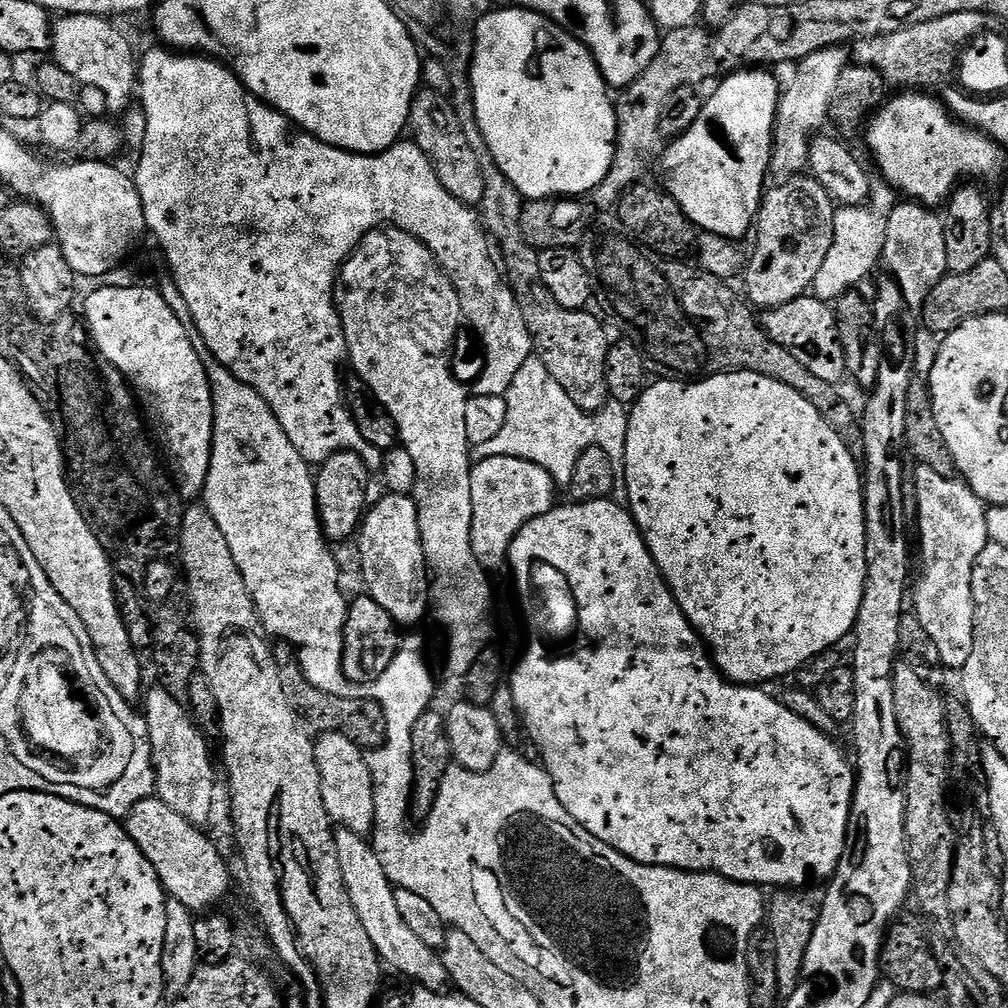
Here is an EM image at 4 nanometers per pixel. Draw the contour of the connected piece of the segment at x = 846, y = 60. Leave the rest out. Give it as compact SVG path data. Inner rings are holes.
M845 43L819 47L797 61L787 63L786 72L789 76L786 88L781 91L777 103L776 127L773 129L773 148L769 156L769 175L777 179L788 179L803 173L808 163L810 139L813 133L830 116L832 95L835 92L837 78L844 68L849 67L852 50Z

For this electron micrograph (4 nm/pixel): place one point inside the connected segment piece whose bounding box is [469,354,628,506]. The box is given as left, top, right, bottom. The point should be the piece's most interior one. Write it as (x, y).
(568, 429)

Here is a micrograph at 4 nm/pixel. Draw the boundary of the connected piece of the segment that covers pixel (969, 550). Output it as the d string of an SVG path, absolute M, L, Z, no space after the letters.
M917 467L915 471L916 488L920 491L916 496L916 528L920 531L920 568L924 571L925 580L920 580L917 584L915 581L915 583L911 585L910 604L915 611L918 622L922 622L922 630L926 630L930 642L934 642L934 646L940 655L941 665L943 665L945 669L953 668L953 670L959 670L963 668L972 646L972 564L976 560L976 555L990 542L988 539L988 527L986 526L988 514L984 501L973 494L971 488L964 483L963 479L936 474L934 470L930 470L929 468Z

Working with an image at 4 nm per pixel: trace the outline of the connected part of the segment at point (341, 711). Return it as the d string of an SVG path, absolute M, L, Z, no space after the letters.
M283 642L277 645L272 648L272 656L276 659L278 666L278 682L282 682L282 694L286 694L286 702L309 729L316 728L315 730L319 733L337 732L355 740L361 746L367 745L367 740L372 740L375 736L377 739L382 728L384 712L375 699L355 700L352 696L336 696L340 694L327 688L310 686L310 682L304 677L304 671L296 660L292 645Z

